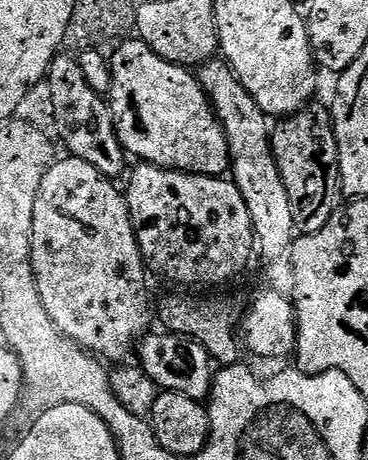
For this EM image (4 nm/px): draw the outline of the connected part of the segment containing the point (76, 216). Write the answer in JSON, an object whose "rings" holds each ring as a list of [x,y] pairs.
{"rings":[[[69,155],[63,156],[63,158],[63,161],[61,159],[55,160],[51,164],[50,170],[44,175],[44,179],[40,179],[40,191],[36,191],[36,203],[32,207],[30,267],[34,272],[34,282],[38,285],[40,303],[44,305],[44,311],[47,312],[48,319],[51,320],[54,328],[62,334],[65,340],[73,343],[77,348],[93,355],[95,358],[101,359],[103,362],[118,361],[114,363],[122,363],[129,358],[126,357],[129,353],[131,356],[136,342],[147,332],[146,324],[150,321],[150,305],[146,302],[146,297],[142,292],[146,289],[148,270],[142,263],[142,256],[134,239],[134,228],[130,223],[130,215],[126,210],[123,194],[119,191],[119,188],[117,191],[114,187],[116,186],[115,182],[94,169],[92,165],[82,162],[78,158]]]}

